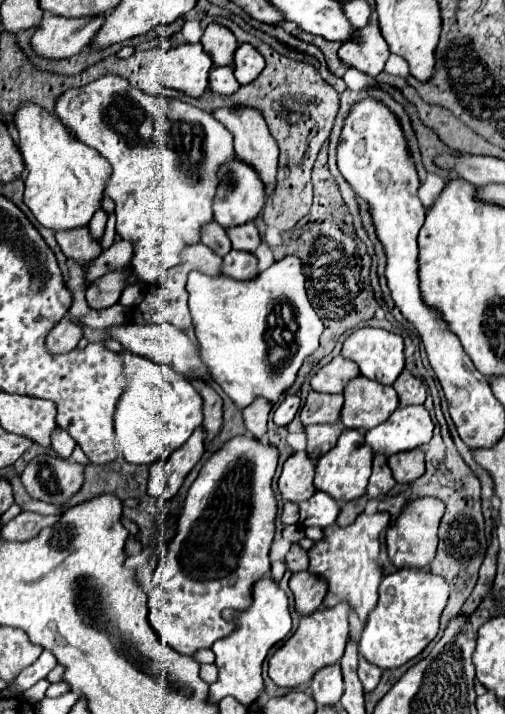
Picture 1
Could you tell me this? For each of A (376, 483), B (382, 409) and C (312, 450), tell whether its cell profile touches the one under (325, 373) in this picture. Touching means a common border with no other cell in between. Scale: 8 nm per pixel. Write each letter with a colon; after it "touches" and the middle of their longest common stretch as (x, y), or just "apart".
A: apart
B: touches (349, 381)
C: apart

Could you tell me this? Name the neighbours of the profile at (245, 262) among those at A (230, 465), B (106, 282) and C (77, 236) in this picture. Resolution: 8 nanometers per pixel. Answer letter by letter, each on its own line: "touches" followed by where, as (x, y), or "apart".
A: apart
B: apart
C: apart

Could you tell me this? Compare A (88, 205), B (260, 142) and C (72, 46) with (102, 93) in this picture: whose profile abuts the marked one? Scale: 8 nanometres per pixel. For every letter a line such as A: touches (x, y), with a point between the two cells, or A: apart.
A: touches (87, 145)
B: touches (227, 129)
C: apart

